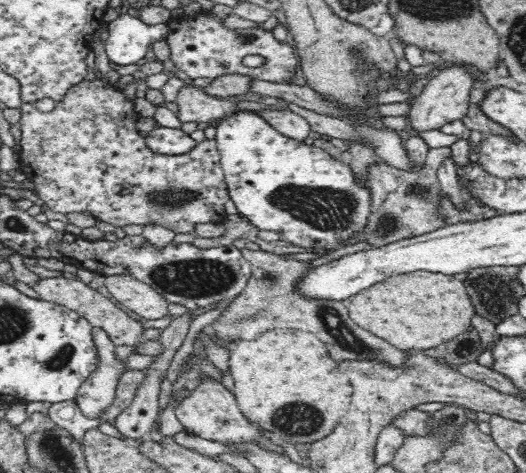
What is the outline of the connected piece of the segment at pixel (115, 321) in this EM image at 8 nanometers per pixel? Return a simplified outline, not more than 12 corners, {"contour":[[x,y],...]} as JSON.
{"contour":[[44,278],[40,299],[74,310],[114,346],[146,340],[135,320],[77,278]]}

